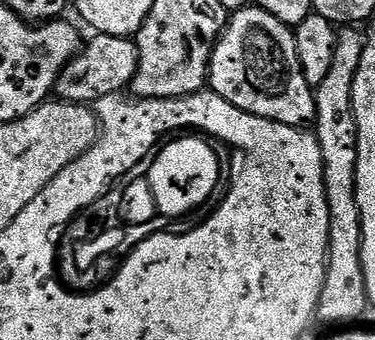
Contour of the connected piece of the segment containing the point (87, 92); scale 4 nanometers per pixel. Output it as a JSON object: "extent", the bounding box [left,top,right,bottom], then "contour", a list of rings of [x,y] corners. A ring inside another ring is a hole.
{"extent":[56,33,138,104],"contour":[[[95,33],[93,37],[59,76],[56,94],[61,101],[93,104],[104,96],[125,91],[133,83],[138,71],[137,41],[133,37],[117,38],[111,34]]]}

